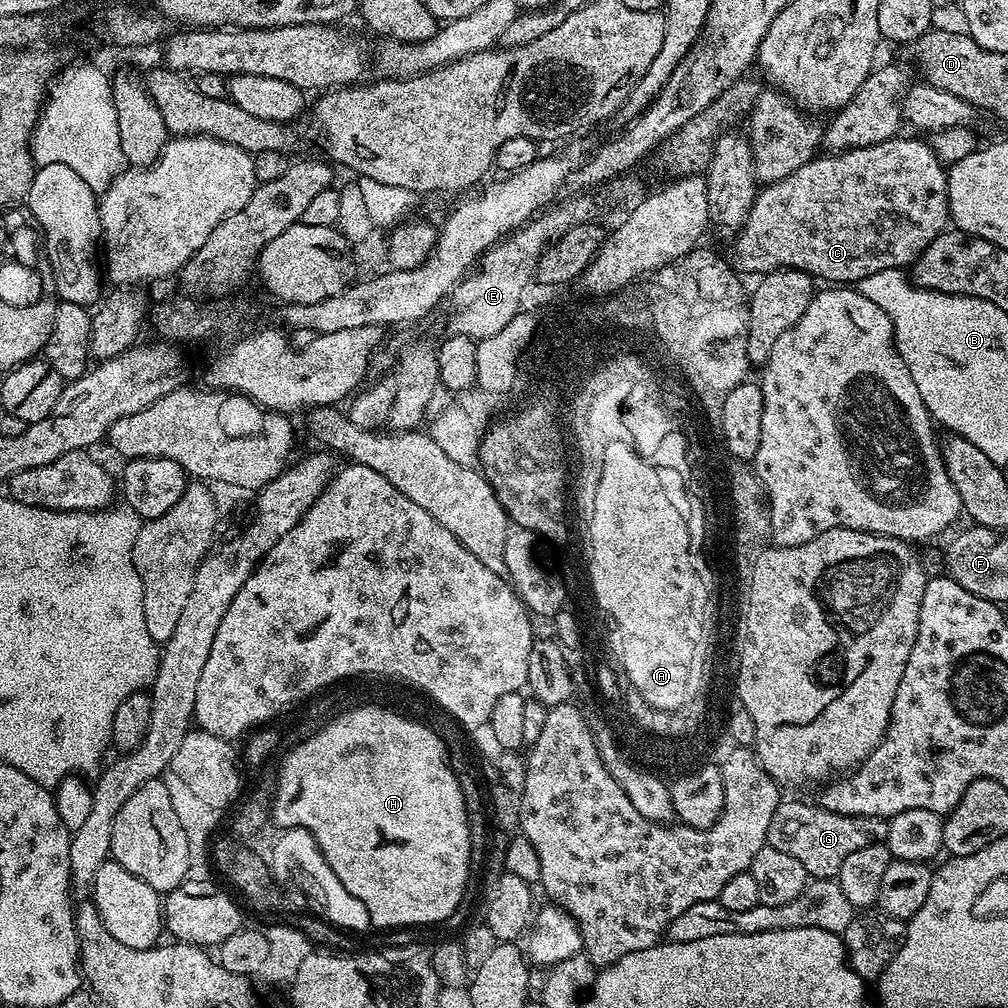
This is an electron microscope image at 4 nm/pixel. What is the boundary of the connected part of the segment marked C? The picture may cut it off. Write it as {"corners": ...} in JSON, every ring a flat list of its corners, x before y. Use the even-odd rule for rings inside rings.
{"corners":[[893,138,887,140,886,142,878,142,874,146,869,148,855,148,849,152,837,152,835,154,820,154,817,155,810,162,806,162,798,170,794,170,794,174,790,174,786,178,782,178,778,182,773,184,763,185,757,191,753,202,750,214,746,219,744,219,744,224,735,233,734,239,736,239,736,260,734,259,734,264,741,273,744,272,756,272,755,274,763,274,765,272,777,272,779,268,797,268,800,272,806,272,809,276,813,278,819,278,828,280,824,282,831,282,836,286,856,286,859,285,862,278,870,278,870,274,878,274,878,270,894,270,895,268,904,270,909,266,915,264,916,260,922,254,922,250,926,250,926,246,930,246,930,242,934,242,934,238,938,238,938,234,942,234,949,227,950,217,948,215,948,174,946,171,946,165,944,161,938,158,938,154,932,149,931,143,927,139,924,140,900,140,901,138]]}

